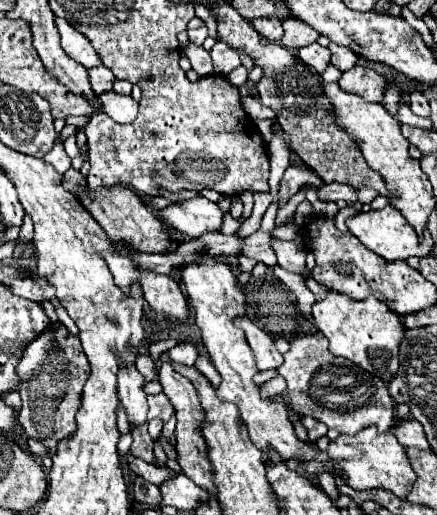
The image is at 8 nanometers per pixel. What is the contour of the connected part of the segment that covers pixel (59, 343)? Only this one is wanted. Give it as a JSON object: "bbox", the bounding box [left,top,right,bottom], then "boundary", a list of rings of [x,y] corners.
{"bbox":[16,325,90,457],"boundary":[[[54,325],[54,329],[44,331],[26,347],[16,373],[22,379],[18,387],[22,397],[20,427],[30,439],[40,441],[46,447],[46,453],[52,457],[52,453],[58,451],[58,443],[74,433],[74,417],[78,413],[82,387],[90,373],[86,355],[82,355],[80,339],[70,335],[64,325]]]}

